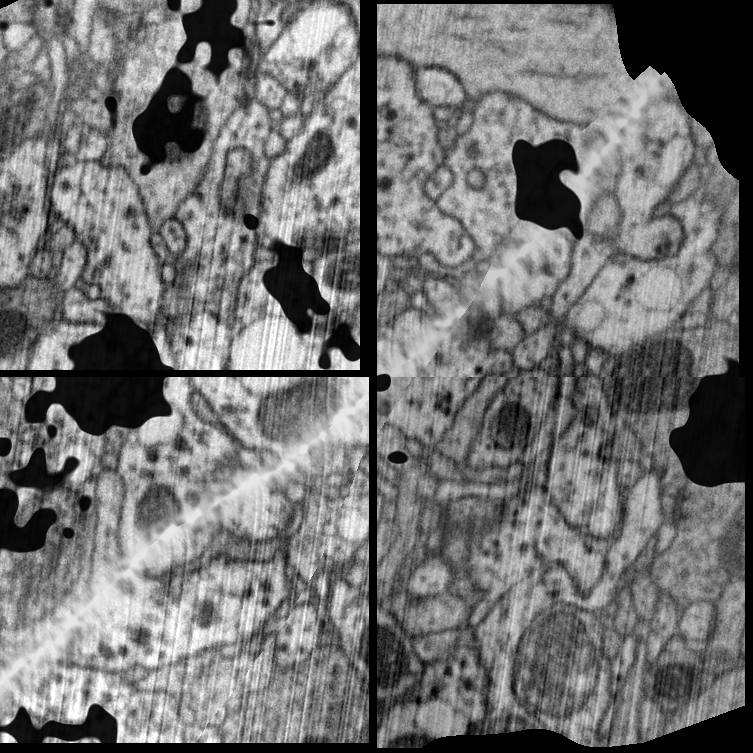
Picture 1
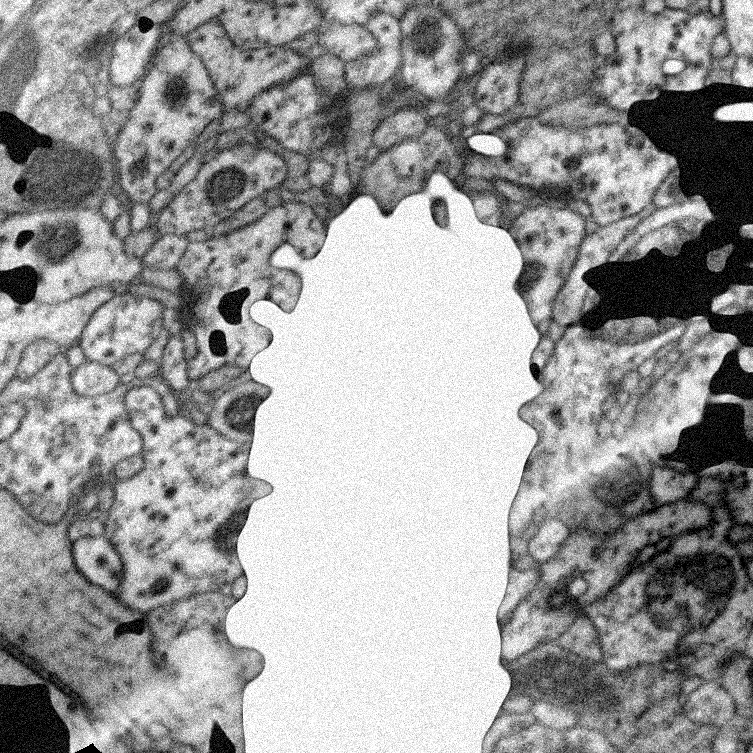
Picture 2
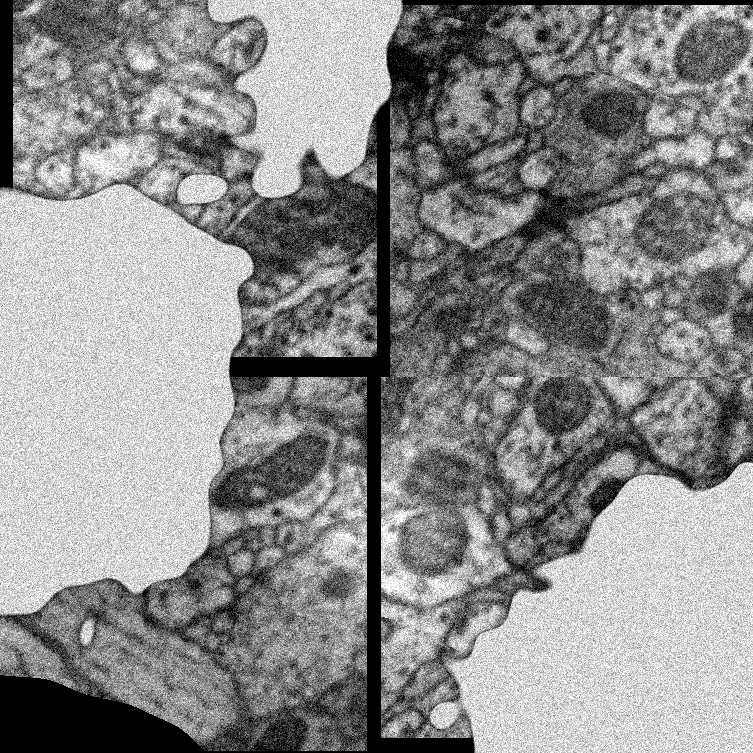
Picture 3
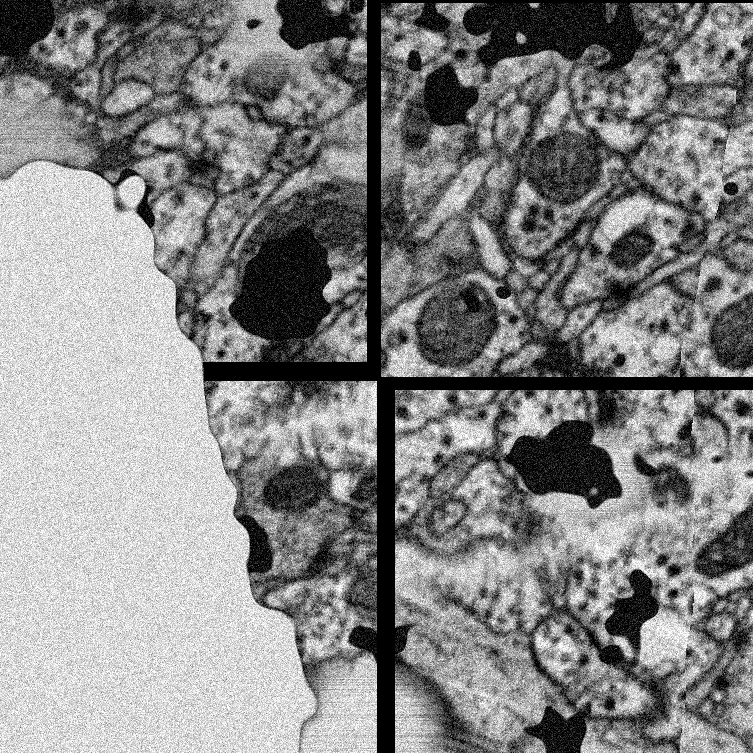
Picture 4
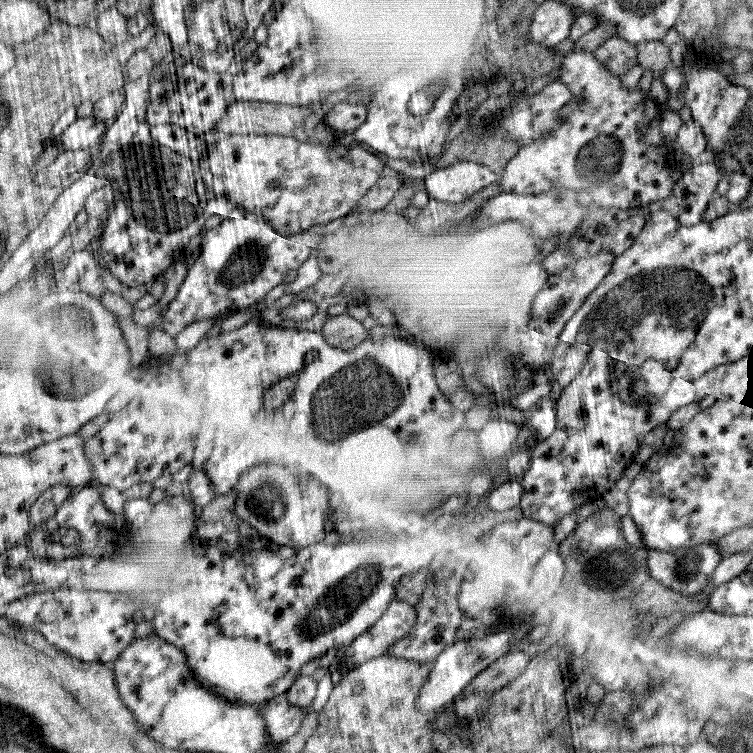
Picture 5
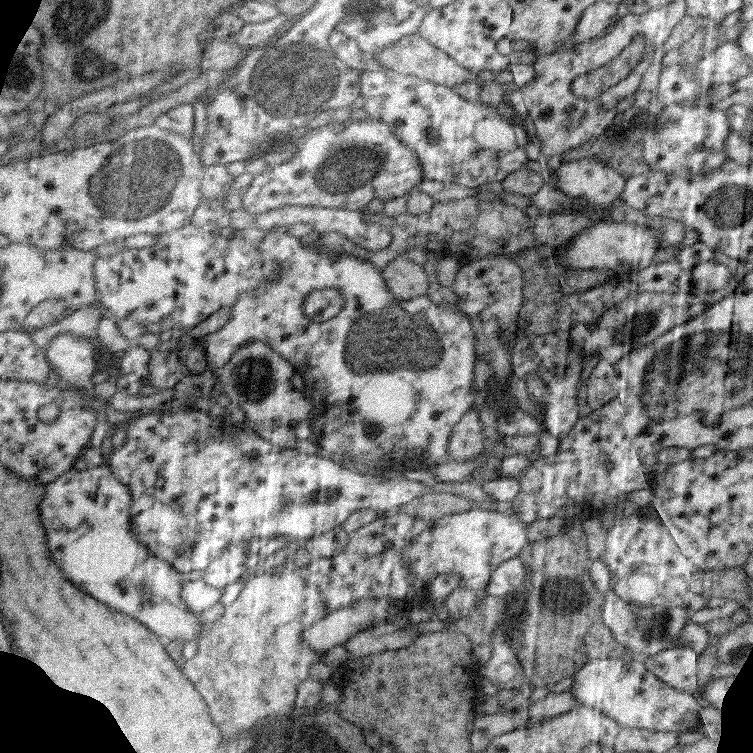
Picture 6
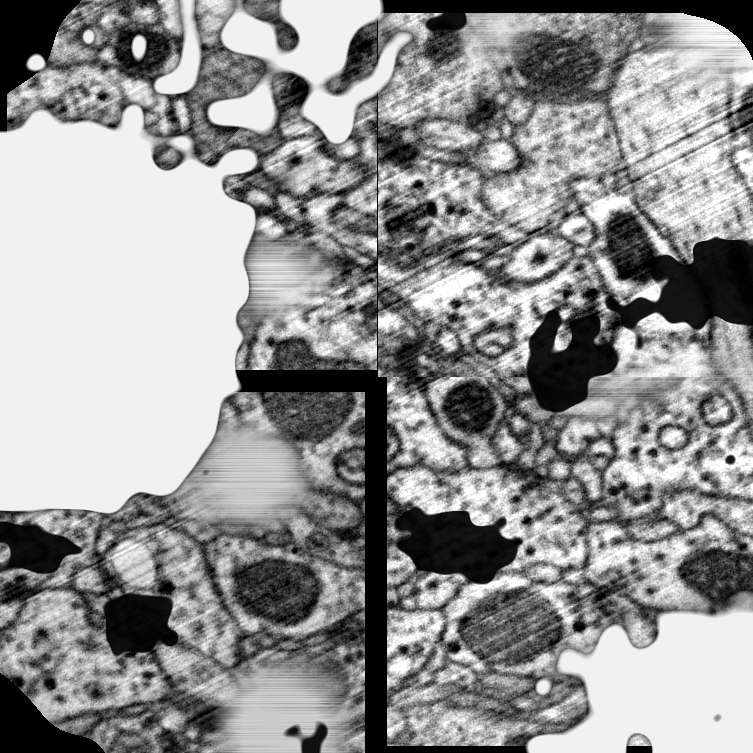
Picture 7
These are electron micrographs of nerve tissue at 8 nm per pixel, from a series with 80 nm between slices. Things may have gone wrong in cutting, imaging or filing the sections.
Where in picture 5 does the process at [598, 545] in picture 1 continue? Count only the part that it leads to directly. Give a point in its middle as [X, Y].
[192, 147]

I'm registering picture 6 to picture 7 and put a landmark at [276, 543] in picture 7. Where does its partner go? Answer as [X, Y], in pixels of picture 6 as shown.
[372, 203]

